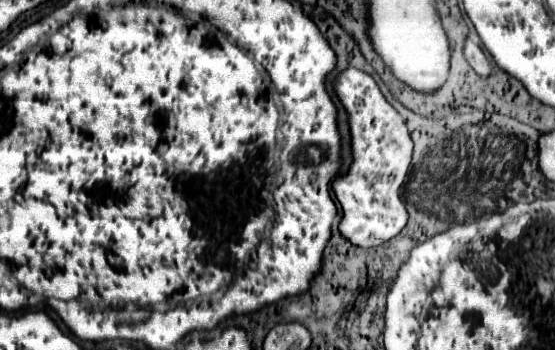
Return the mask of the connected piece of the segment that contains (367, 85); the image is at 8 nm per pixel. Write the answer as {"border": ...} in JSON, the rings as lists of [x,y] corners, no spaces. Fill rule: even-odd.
{"border":[[[346,69],[338,75],[336,93],[346,107],[350,115],[350,131],[352,131],[352,169],[346,175],[340,175],[332,183],[332,191],[336,199],[342,205],[344,217],[340,221],[340,233],[342,237],[350,239],[358,247],[376,247],[386,243],[388,239],[396,237],[404,225],[407,225],[409,214],[406,210],[405,201],[402,195],[402,187],[406,181],[406,175],[410,171],[412,163],[412,139],[408,133],[408,127],[400,113],[386,101],[378,87],[375,79],[358,69]]]}

